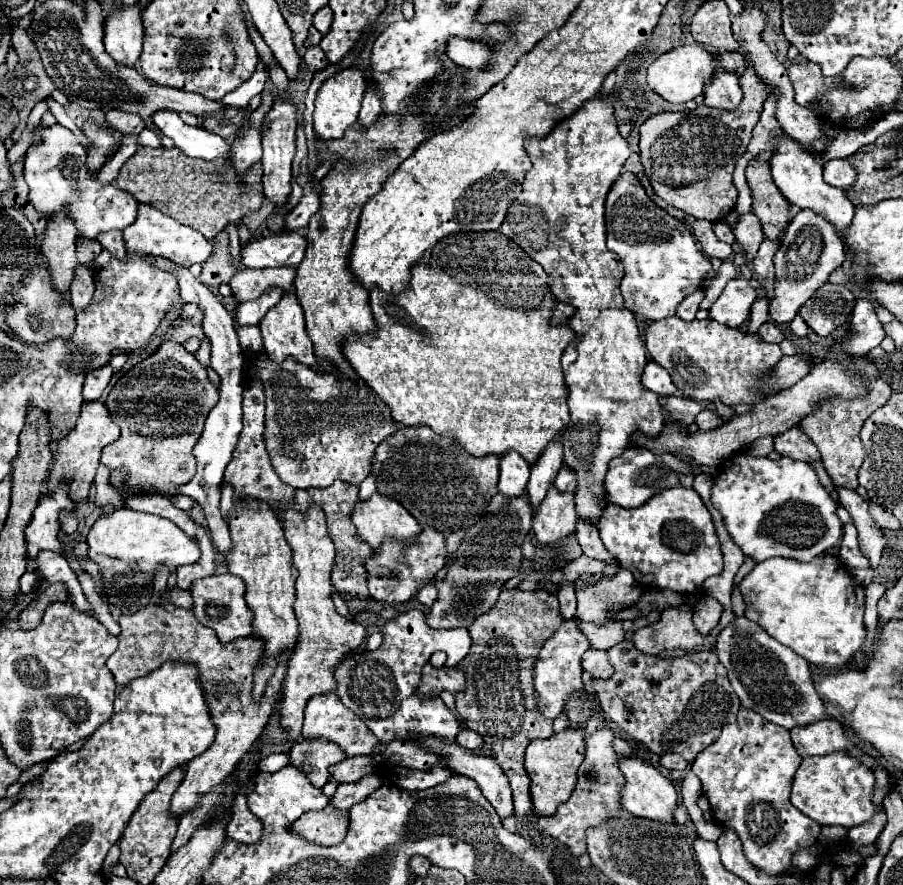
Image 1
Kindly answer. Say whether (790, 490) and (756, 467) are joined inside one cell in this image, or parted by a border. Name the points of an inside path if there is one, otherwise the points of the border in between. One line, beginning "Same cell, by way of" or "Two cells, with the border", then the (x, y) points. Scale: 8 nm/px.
Same cell, by way of (781, 484), (772, 473)

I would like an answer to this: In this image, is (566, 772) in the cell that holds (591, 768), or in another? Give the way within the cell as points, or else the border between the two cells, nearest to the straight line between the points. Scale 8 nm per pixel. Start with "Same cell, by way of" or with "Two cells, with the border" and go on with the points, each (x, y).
Two cells, with the border (555, 810), (570, 798), (576, 786), (577, 772), (579, 766), (583, 763), (586, 752), (586, 735)

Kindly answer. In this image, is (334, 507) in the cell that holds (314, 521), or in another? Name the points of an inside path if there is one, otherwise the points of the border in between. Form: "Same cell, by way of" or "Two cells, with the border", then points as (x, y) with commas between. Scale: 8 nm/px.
Two cells, with the border (295, 504), (302, 515), (306, 515), (309, 508), (314, 505), (320, 506), (321, 510), (324, 511), (329, 538), (333, 541), (336, 552), (332, 573)

